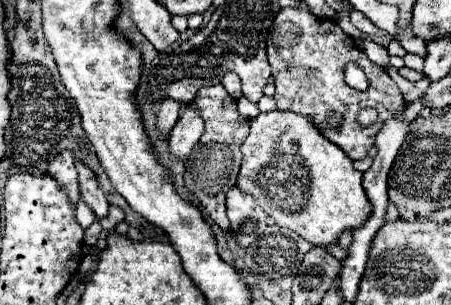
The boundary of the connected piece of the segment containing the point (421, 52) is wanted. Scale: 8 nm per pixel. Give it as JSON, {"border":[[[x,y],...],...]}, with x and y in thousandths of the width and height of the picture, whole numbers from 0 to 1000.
{"border":[[[880,105],[878,118],[871,121],[889,141],[900,170],[925,177],[936,190],[945,184],[947,144],[936,128],[927,121],[902,125],[898,118],[885,118]]]}

